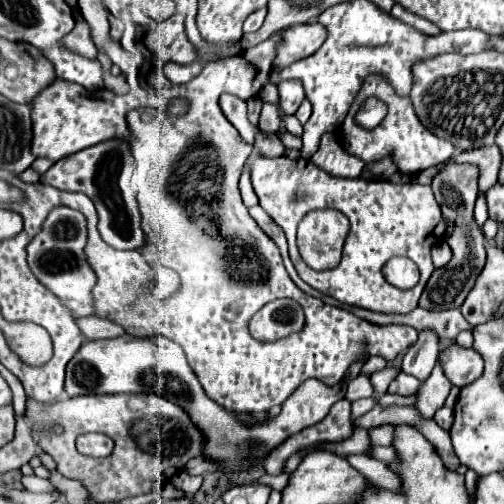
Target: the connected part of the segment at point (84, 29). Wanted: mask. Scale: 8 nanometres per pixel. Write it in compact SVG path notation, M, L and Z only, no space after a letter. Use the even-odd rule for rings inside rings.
M77 22L75 28L61 42L63 42L65 48L69 48L75 54L81 54L85 58L97 58L97 48L91 40L87 22Z

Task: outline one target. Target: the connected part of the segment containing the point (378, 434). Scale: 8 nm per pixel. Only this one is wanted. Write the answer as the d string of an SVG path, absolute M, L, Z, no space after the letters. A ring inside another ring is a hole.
M377 426L369 430L369 440L375 446L391 446L393 440L393 426Z

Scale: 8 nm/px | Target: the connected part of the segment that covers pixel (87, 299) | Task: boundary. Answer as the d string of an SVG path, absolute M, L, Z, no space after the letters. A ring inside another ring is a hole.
M55 208L47 218L41 230L33 236L27 246L27 264L37 280L51 290L61 304L77 318L93 314L91 288L95 286L95 274L89 268L83 246L87 240L87 220L81 212L71 208Z

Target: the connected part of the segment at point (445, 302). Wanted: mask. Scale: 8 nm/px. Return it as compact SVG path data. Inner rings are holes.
M447 164L435 178L433 178L433 192L435 198L441 206L441 212L447 220L447 230L445 230L445 240L449 242L453 250L453 258L449 264L443 268L437 268L433 276L429 278L425 292L421 294L419 306L425 310L451 310L459 308L463 300L467 298L469 290L473 288L477 276L481 274L485 260L487 260L487 246L485 246L485 236L483 228L475 224L473 220L473 208L477 200L477 178L479 178L479 168L473 164Z

